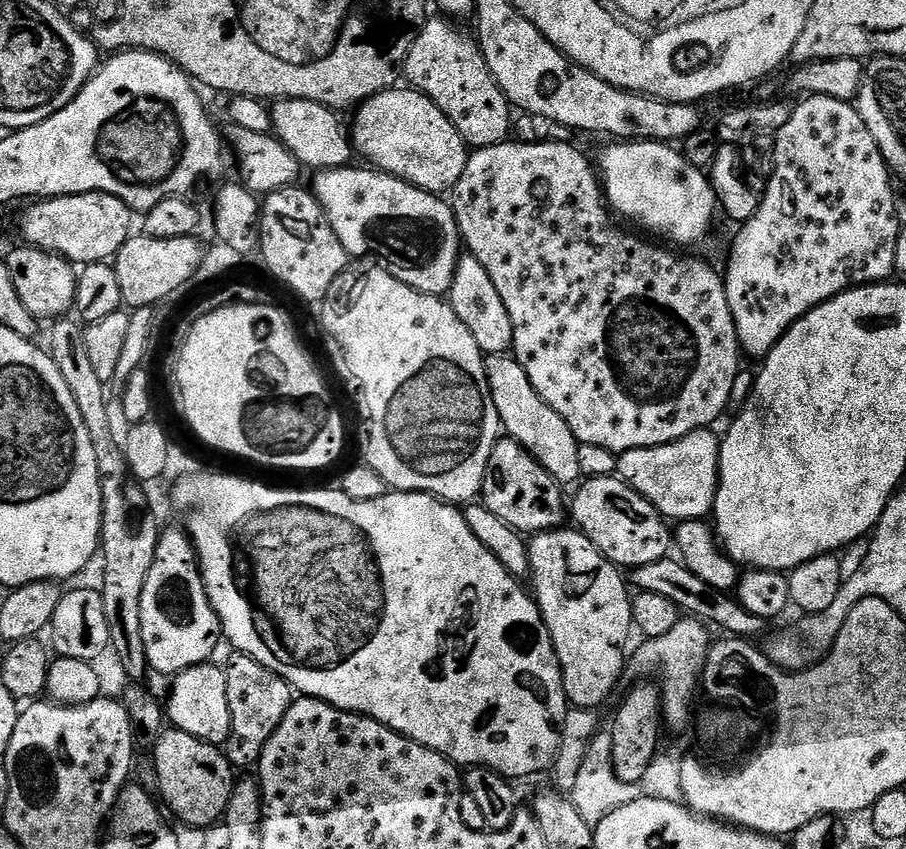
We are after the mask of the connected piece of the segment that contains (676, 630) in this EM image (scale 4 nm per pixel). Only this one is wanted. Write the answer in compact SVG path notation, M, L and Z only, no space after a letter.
M683 617L669 633L658 639L645 640L642 649L634 652L625 665L625 679L636 682L660 672L661 713L665 729L674 734L686 733L692 722L692 706L696 688L699 689L708 651L712 645L709 629L693 617Z

